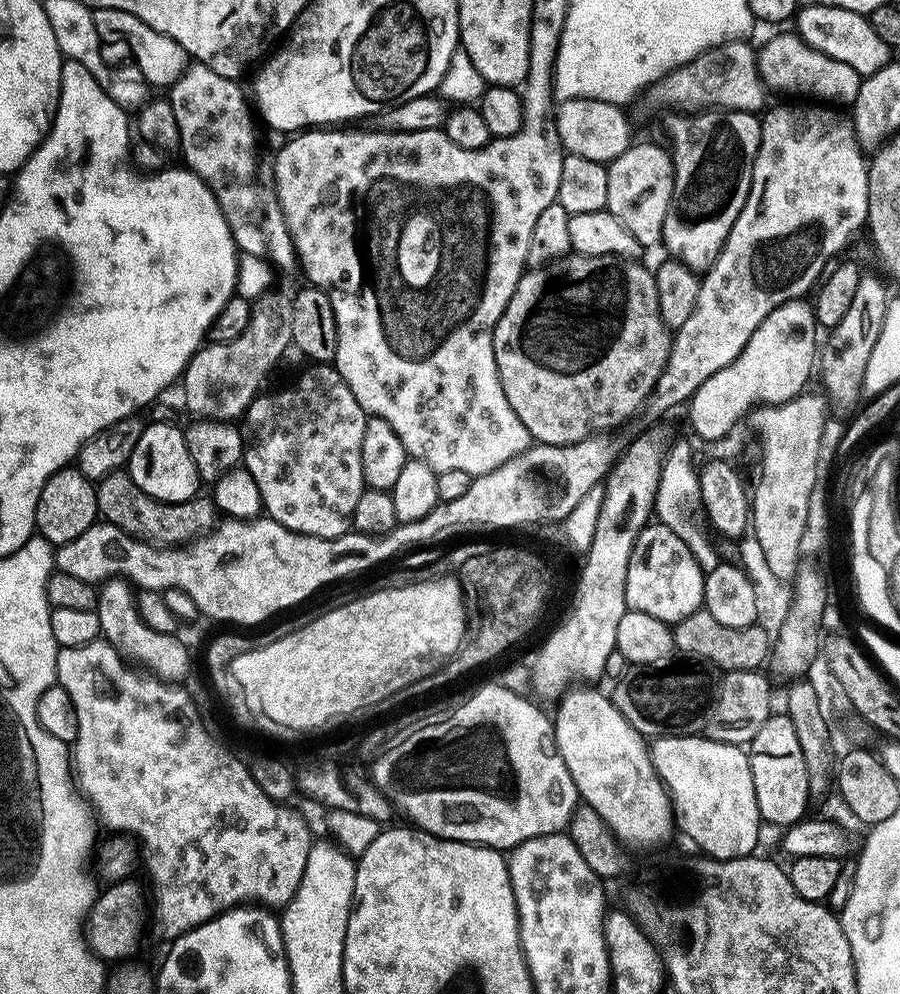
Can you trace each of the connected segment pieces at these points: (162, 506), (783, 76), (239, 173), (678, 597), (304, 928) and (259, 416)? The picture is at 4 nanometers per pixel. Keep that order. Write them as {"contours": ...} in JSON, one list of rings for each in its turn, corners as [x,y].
{"contours":[[[[115,470],[96,484],[96,511],[107,523],[118,526],[123,532],[130,532],[157,546],[176,546],[213,527],[212,515],[217,515],[218,509],[207,495],[204,496],[197,494],[186,502],[167,504],[143,492],[128,471]]],[[[786,32],[772,37],[757,51],[757,70],[760,81],[767,91],[778,90],[788,94],[800,94],[802,98],[811,98],[822,102],[836,102],[839,99],[846,104],[857,98],[861,76],[852,66],[837,59],[831,59],[811,45],[805,43],[797,33]]],[[[193,63],[171,85],[170,99],[174,118],[178,118],[183,163],[215,194],[228,223],[232,241],[241,253],[267,257],[277,269],[295,269],[298,264],[296,252],[276,193],[269,181],[267,184],[256,173],[256,167],[260,164],[260,152],[256,149],[257,121],[250,111],[249,101],[248,104],[244,101],[240,86],[237,81],[214,74],[214,70],[205,64],[197,63]]],[[[649,522],[638,534],[626,570],[625,605],[633,612],[650,614],[662,623],[675,626],[682,618],[701,611],[704,602],[705,571],[674,530]]],[[[317,839],[312,845],[310,854],[306,858],[306,870],[302,874],[302,882],[294,894],[294,898],[283,909],[284,916],[280,920],[280,931],[284,933],[284,954],[288,957],[288,970],[302,978],[304,964],[320,964],[320,976],[334,978],[336,974],[344,976],[344,939],[348,929],[348,916],[352,912],[356,894],[356,866],[353,857],[349,856],[339,844],[331,839]]],[[[313,363],[310,367],[289,388],[272,392],[269,396],[257,395],[247,405],[248,413],[242,423],[242,464],[254,478],[263,511],[271,519],[291,532],[318,538],[338,538],[352,528],[354,506],[358,506],[358,498],[366,490],[362,474],[362,434],[366,434],[368,416],[358,398],[350,394],[350,386],[346,386],[335,366]]]]}

